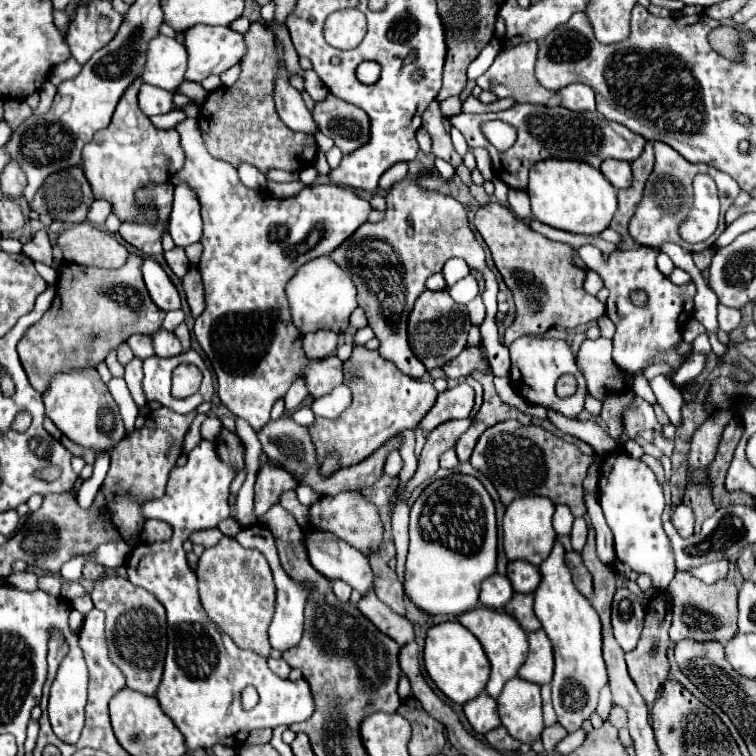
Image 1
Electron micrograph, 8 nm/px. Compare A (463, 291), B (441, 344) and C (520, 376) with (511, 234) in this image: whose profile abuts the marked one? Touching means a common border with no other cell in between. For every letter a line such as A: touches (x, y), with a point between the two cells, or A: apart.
A: apart
B: apart
C: touches (526, 335)

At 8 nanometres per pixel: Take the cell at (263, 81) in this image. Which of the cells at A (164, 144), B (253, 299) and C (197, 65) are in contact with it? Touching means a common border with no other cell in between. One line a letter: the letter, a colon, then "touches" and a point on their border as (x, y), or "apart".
A: apart
B: touches (208, 150)
C: touches (245, 48)

